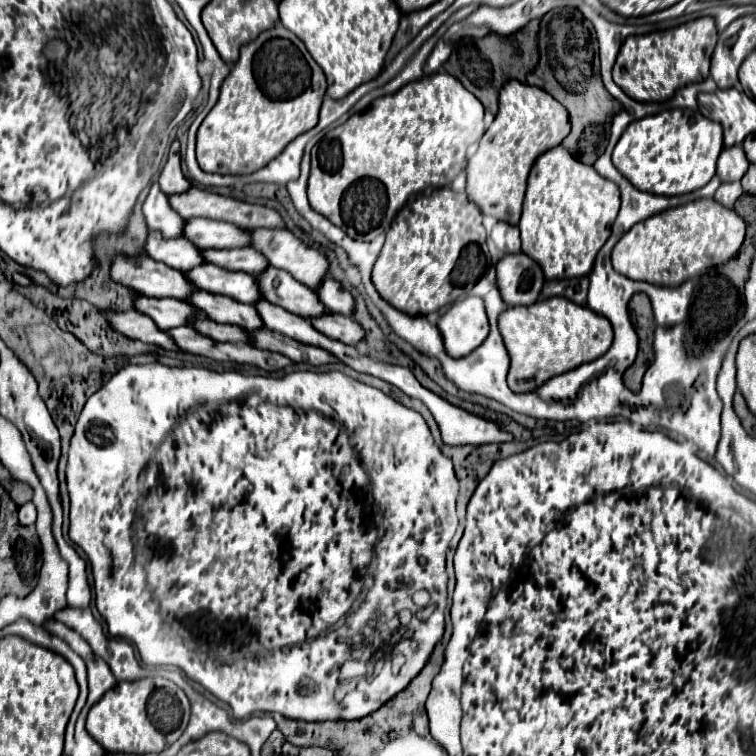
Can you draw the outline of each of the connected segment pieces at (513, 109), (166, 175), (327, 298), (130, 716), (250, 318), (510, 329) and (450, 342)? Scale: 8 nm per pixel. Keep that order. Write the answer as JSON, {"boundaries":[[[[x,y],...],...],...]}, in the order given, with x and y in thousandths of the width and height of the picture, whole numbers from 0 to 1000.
{"boundaries":[[[[672,107],[661,120],[661,147],[653,163],[635,184],[630,202],[619,210],[619,263],[640,284],[651,284],[659,292],[685,298],[696,253],[696,234],[704,216],[725,197],[741,192],[751,173],[751,147],[743,136],[738,136],[714,115],[693,112],[688,107]]],[[[228,187],[225,192],[225,202],[222,202],[220,218],[214,221],[209,242],[220,258],[228,253],[243,253],[243,247],[251,247],[251,242],[243,237],[238,226],[238,189],[235,187]]],[[[429,366],[426,374],[415,385],[434,411],[466,417],[466,390],[439,366]]],[[[201,898],[159,901],[153,903],[119,940],[114,948],[114,967],[138,988],[140,996],[212,996],[220,991],[220,975],[212,970],[193,946],[196,919],[204,914]]],[[[254,385],[246,393],[246,401],[267,411],[275,422],[286,427],[302,427],[315,433],[347,433],[344,419],[333,403],[315,401],[299,390],[283,390],[275,385]]],[[[746,393],[712,396],[701,406],[672,406],[659,427],[675,470],[672,512],[680,520],[706,517],[725,501],[791,475],[810,456],[807,425]]],[[[616,393],[614,398],[601,401],[595,411],[582,419],[579,435],[595,472],[622,470],[648,440],[640,398],[635,393]]]]}

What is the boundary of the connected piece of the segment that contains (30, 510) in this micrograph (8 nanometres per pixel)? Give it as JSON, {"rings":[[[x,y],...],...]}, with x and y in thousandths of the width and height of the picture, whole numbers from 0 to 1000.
{"rings":[[[32,665],[32,668],[26,671],[26,676],[24,676],[24,689],[26,689],[26,694],[32,694],[32,697],[42,694],[42,692],[48,689],[48,671],[45,671],[42,665]]]}

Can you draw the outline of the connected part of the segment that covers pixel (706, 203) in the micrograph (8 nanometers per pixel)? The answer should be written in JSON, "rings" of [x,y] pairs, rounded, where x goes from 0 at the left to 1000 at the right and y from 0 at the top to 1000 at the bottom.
{"rings":[[[923,263],[841,295],[812,324],[810,353],[820,364],[839,372],[857,372],[873,380],[897,380],[947,351],[963,348],[976,335],[984,308],[987,295],[968,276],[952,274],[944,263]]]}

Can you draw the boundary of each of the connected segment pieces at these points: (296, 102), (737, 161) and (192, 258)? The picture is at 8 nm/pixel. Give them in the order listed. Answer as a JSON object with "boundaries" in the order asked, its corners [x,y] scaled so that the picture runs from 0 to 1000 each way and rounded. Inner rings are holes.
{"boundaries":[[[[360,36],[317,65],[317,78],[291,115],[291,128],[259,179],[259,210],[272,229],[328,231],[354,218],[376,194],[421,163],[431,102],[392,46]]],[[[979,192],[963,194],[952,202],[947,231],[955,239],[979,239],[981,231],[989,226],[989,218],[992,216],[989,216],[989,210],[984,205],[984,197]]],[[[196,306],[190,332],[201,343],[238,358],[251,358],[254,353],[270,348],[270,343],[265,340],[265,329],[259,329],[259,324],[249,321],[243,313],[220,316],[212,306]]]]}

